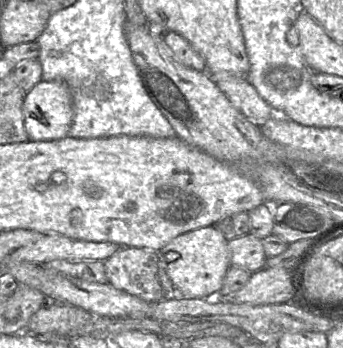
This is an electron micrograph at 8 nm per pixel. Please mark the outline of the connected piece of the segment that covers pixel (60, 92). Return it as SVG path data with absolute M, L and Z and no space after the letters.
M41 80L26 92L23 101L23 120L31 141L67 137L72 117L72 96L63 81Z

